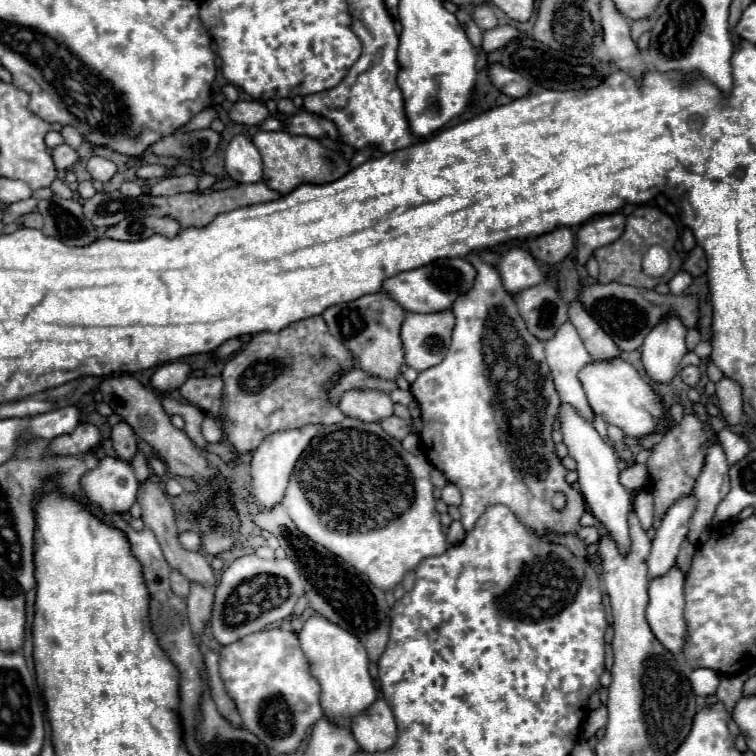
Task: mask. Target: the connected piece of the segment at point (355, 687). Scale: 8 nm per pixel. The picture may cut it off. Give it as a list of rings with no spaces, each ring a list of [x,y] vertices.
[[[312,614],[310,618],[306,618],[302,630],[298,632],[298,640],[302,652],[312,664],[312,676],[316,676],[322,686],[320,704],[328,718],[340,720],[340,724],[348,724],[352,716],[364,712],[378,698],[368,672],[368,654],[360,640],[352,636],[352,632],[340,628],[338,624],[332,624],[330,620],[324,620],[324,616],[320,614]]]

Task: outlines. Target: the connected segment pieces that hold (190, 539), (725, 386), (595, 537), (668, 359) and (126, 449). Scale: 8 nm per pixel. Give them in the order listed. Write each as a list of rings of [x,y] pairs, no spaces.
[[[182,532],[180,534],[180,544],[186,550],[200,550],[200,534],[198,532]]]
[[[722,378],[720,382],[716,382],[716,398],[718,398],[718,406],[722,410],[724,420],[734,426],[742,422],[744,410],[742,410],[742,388],[740,384],[736,384],[730,378]]]
[[[586,526],[586,528],[580,528],[578,538],[580,538],[584,544],[596,544],[596,542],[600,540],[600,532],[598,532],[594,526]]]
[[[668,318],[652,328],[642,344],[642,364],[650,380],[660,384],[670,384],[674,380],[678,364],[688,352],[684,338],[686,328],[678,318]]]
[[[118,422],[112,428],[112,444],[114,444],[116,454],[126,462],[130,462],[134,458],[134,454],[138,452],[136,434],[132,432],[132,428],[126,422]]]

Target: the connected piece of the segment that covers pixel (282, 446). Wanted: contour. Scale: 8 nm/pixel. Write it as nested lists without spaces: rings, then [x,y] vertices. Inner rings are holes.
[[[306,424],[304,428],[294,428],[294,430],[284,430],[284,432],[274,432],[264,436],[262,444],[252,452],[252,462],[250,462],[250,474],[252,474],[252,494],[260,508],[264,512],[272,510],[284,496],[286,486],[288,486],[288,476],[294,470],[296,460],[308,446],[308,442],[318,434],[322,426],[320,424]]]

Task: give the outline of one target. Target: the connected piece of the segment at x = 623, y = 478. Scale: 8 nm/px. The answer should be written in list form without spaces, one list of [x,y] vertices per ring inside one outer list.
[[[634,464],[632,468],[626,468],[620,472],[620,484],[626,490],[642,490],[646,476],[648,476],[646,464]]]

